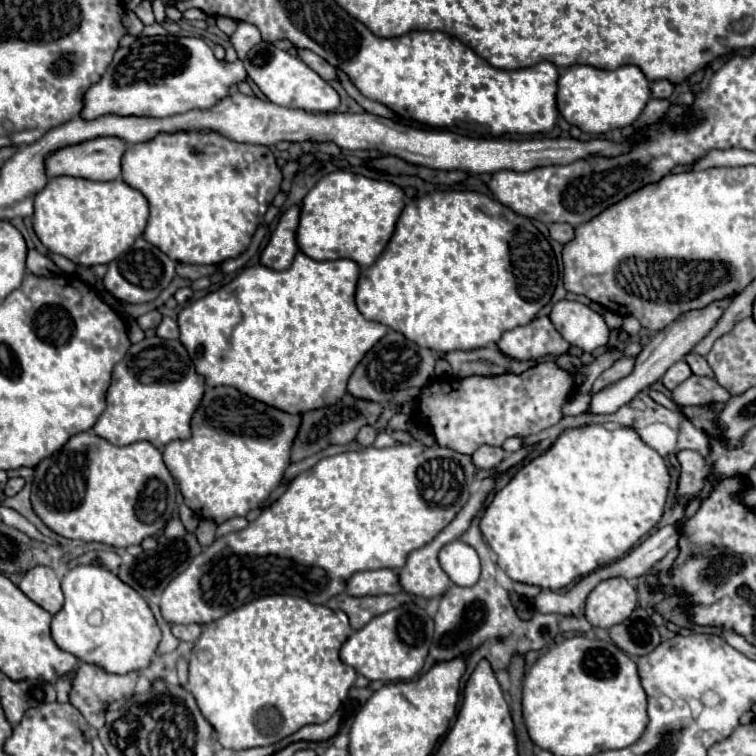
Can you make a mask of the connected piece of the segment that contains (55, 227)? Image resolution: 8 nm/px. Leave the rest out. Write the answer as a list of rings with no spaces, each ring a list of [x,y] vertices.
[[[57,176],[35,196],[33,230],[51,254],[61,254],[79,266],[109,264],[143,234],[149,216],[145,196],[123,180],[93,182]]]

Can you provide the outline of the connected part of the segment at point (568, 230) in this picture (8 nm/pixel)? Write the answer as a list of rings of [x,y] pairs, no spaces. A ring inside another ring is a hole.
[[[551,224],[549,226],[549,234],[551,234],[551,238],[553,240],[557,240],[557,242],[561,242],[561,244],[567,244],[569,240],[573,240],[573,226],[569,226],[569,224]]]

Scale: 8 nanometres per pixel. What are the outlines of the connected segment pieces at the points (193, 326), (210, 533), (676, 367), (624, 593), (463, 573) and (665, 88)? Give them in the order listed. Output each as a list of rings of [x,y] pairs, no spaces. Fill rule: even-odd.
[[[297,252],[293,264],[281,272],[261,264],[245,268],[229,284],[187,304],[179,312],[179,340],[189,352],[195,372],[205,378],[207,386],[233,386],[263,404],[299,416],[313,408],[337,404],[345,396],[347,380],[359,360],[387,332],[387,326],[365,320],[357,310],[357,276],[359,266],[353,260],[317,262],[303,252]]]
[[[201,520],[199,522],[199,526],[197,526],[197,540],[199,540],[199,544],[205,548],[205,546],[209,546],[213,540],[215,540],[215,528],[217,528],[217,524],[213,522],[213,520]]]
[[[681,360],[681,362],[675,362],[665,374],[663,374],[663,378],[661,378],[661,382],[663,382],[663,386],[667,388],[667,390],[673,390],[675,386],[679,386],[683,380],[687,380],[691,376],[691,370],[689,370],[689,366]]]
[[[617,576],[599,582],[585,602],[585,618],[595,628],[611,628],[631,616],[637,606],[635,586]]]
[[[453,540],[441,548],[439,564],[457,586],[473,586],[479,580],[479,556],[461,540]]]
[[[657,80],[657,82],[651,82],[651,96],[653,98],[663,98],[663,100],[669,100],[671,94],[673,94],[675,86],[667,80]]]

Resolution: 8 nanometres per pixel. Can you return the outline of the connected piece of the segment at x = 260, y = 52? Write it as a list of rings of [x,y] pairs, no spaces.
[[[259,42],[247,54],[245,70],[247,76],[259,86],[259,90],[279,106],[301,108],[307,112],[333,112],[339,106],[339,94],[325,82],[317,72],[313,72],[303,60],[279,50],[269,42]]]

